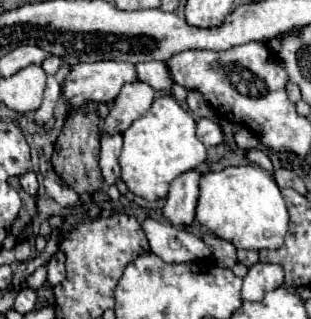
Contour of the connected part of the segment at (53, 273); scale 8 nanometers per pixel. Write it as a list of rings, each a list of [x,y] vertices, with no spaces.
[[[58,249],[58,253],[54,253],[52,259],[48,261],[46,269],[48,269],[48,281],[50,281],[50,285],[60,285],[60,281],[66,277],[64,261],[66,261],[66,255],[62,253],[62,249]]]

